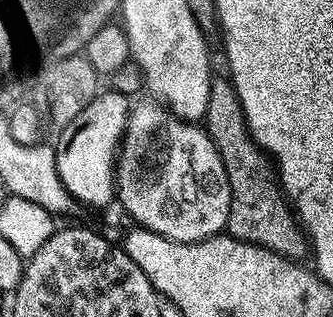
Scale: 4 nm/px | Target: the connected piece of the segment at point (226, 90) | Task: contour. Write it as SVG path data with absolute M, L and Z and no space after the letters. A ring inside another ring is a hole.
M212 79L205 127L211 135L213 146L217 146L217 154L221 154L221 162L225 162L225 170L229 174L231 205L226 235L241 242L273 250L287 260L302 261L302 256L306 257L309 252L307 233L303 231L291 205L277 191L276 181L272 177L272 181L267 177L268 157L251 137L247 119L241 110L241 102L230 79Z

